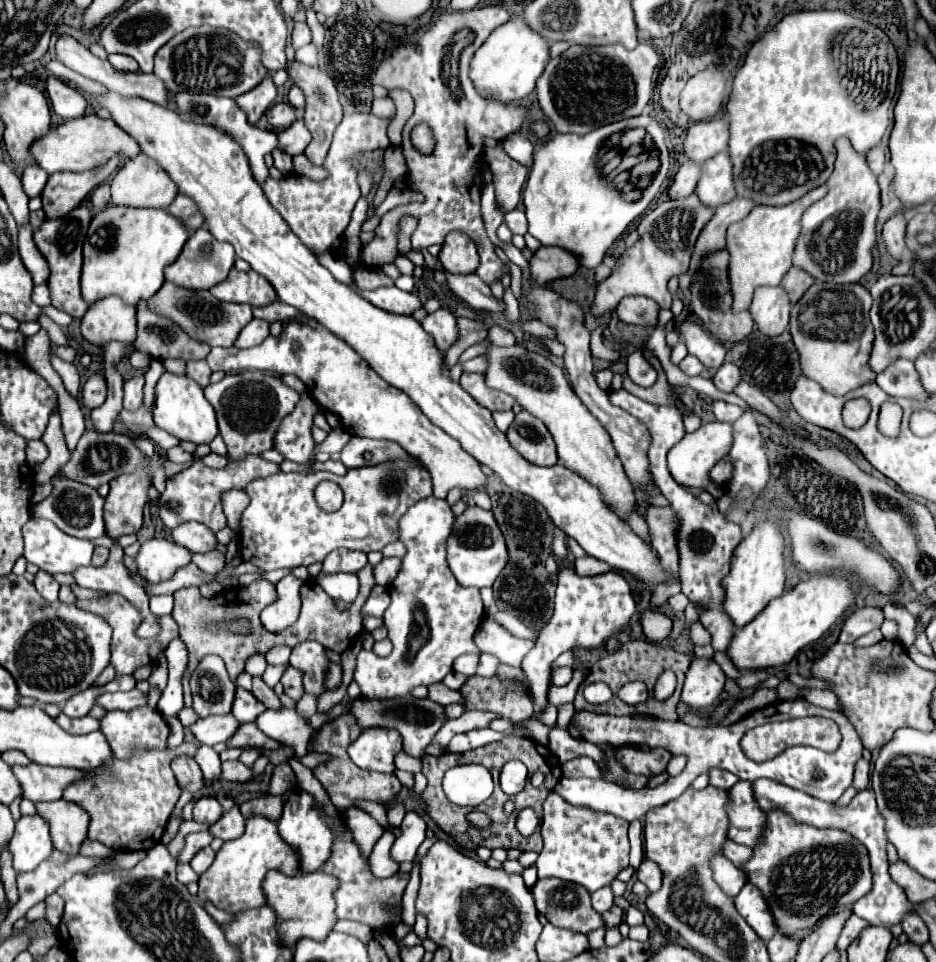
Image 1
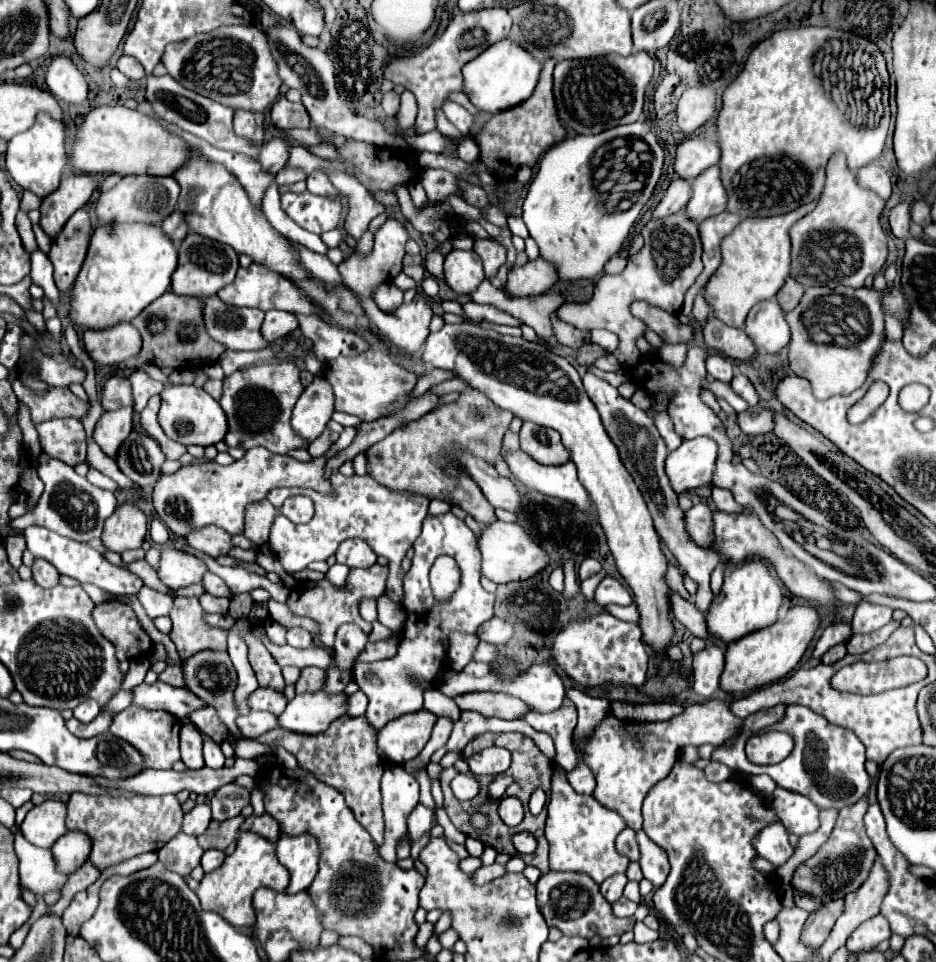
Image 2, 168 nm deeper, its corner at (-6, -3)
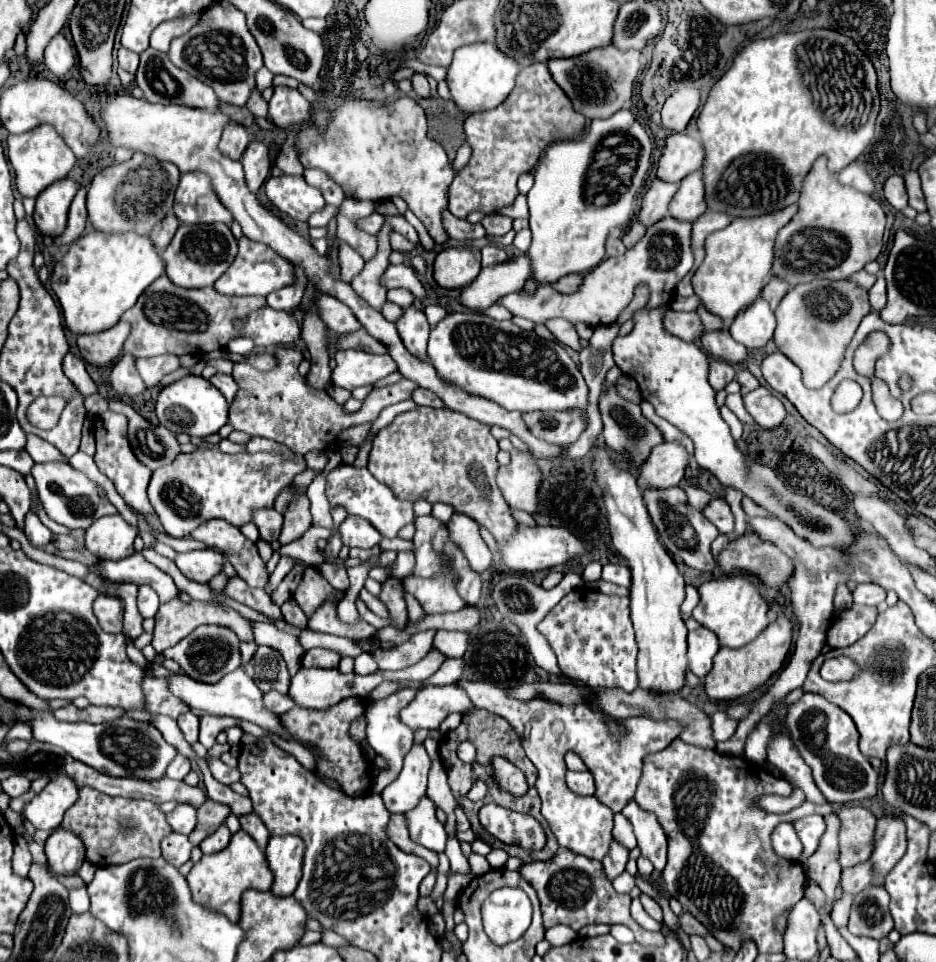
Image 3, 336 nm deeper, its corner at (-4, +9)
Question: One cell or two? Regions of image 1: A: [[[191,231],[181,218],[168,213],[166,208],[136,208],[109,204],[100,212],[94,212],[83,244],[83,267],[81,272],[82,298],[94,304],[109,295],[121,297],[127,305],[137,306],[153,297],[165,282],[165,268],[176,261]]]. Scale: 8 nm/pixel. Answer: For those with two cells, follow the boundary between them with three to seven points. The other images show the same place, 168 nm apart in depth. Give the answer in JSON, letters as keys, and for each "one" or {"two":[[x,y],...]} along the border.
{"A":"one"}

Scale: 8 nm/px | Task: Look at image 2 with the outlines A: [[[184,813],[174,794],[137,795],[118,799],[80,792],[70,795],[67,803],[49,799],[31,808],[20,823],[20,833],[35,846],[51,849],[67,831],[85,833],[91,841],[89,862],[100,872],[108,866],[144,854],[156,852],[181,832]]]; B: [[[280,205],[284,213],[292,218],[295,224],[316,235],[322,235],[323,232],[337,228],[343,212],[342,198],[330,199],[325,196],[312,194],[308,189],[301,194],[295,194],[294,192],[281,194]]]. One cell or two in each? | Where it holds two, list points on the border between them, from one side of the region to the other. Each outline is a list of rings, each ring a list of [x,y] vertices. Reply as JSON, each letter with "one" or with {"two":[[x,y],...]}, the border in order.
{"A":{"two":[[67,803],[64,821],[67,830]]},"B":"one"}

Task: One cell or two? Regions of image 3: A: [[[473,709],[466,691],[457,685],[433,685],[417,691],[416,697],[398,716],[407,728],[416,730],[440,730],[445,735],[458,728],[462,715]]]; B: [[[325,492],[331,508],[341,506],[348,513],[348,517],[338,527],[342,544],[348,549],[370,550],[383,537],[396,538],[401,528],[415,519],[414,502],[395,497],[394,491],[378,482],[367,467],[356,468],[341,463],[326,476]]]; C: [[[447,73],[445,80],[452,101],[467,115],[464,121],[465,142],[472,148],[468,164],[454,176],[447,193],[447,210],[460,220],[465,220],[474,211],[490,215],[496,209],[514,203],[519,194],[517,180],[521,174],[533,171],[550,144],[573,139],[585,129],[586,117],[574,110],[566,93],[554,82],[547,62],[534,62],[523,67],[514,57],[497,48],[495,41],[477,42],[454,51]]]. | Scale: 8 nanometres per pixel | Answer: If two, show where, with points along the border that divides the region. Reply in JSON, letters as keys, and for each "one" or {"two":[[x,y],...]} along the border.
{"A":{"two":[[461,715],[456,711],[451,712],[439,724],[439,729]]},"B":{"two":[[348,515],[357,515],[367,519],[383,536]]},"C":{"two":[[522,66],[515,77],[513,88],[499,104],[467,115]]}}

